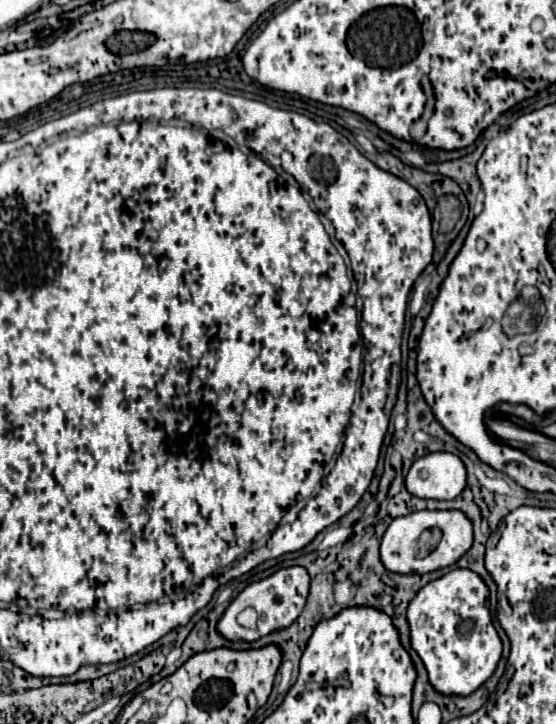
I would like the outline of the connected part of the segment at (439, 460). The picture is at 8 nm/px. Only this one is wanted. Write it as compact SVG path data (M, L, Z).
M429 453L411 465L405 485L421 499L455 499L467 485L467 471L453 453Z

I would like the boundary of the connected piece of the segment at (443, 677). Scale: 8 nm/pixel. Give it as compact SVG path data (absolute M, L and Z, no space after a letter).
M453 569L441 579L427 583L407 607L411 647L421 657L429 683L441 695L467 697L479 689L501 659L501 639L493 627L487 607L489 589L469 569Z

